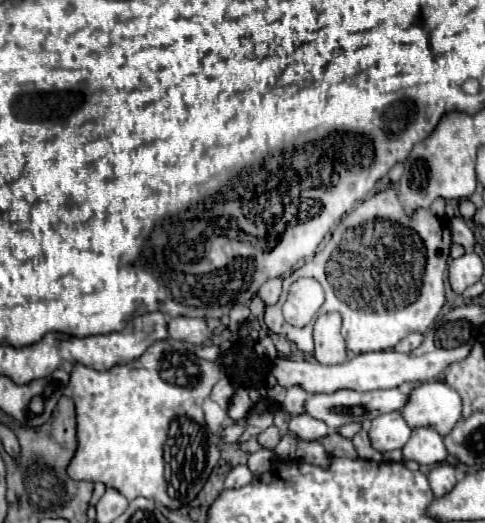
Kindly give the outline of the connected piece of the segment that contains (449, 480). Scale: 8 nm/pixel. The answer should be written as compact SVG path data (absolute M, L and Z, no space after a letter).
M438 464L428 472L428 480L436 498L448 494L456 486L456 470L450 464Z

